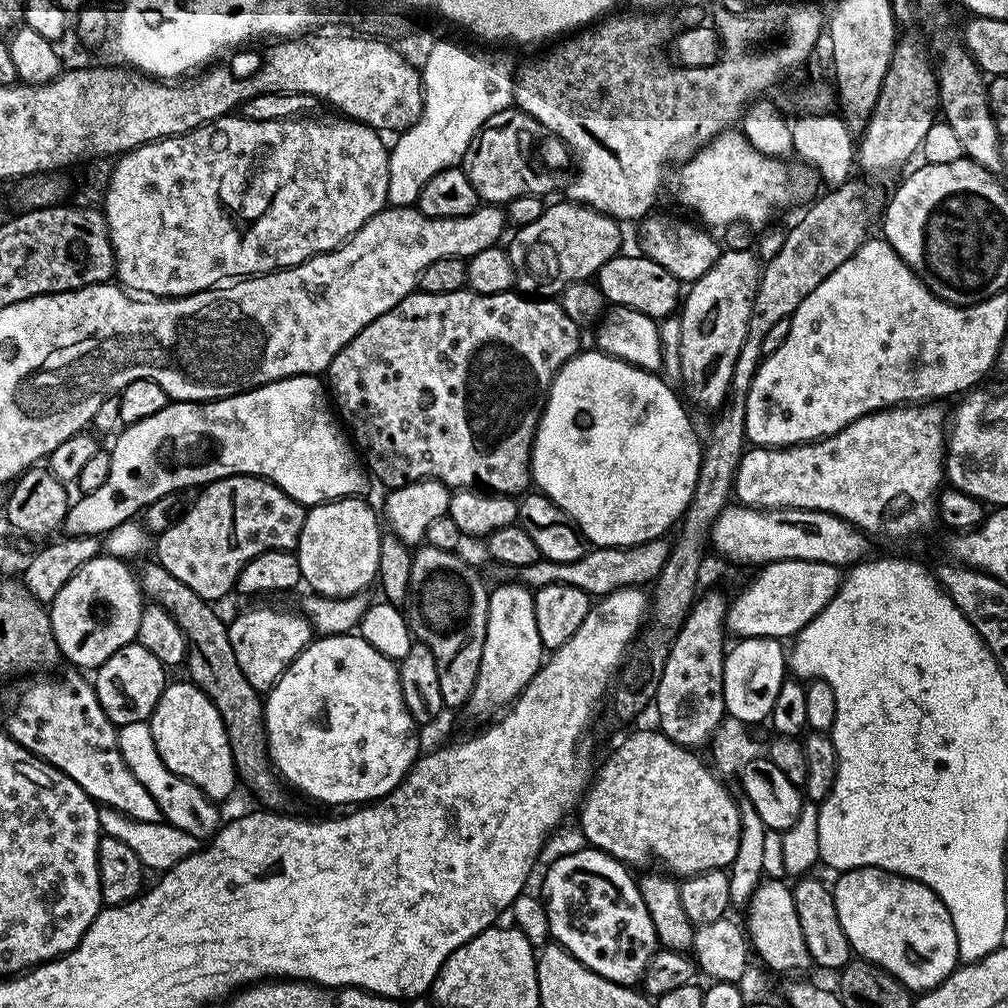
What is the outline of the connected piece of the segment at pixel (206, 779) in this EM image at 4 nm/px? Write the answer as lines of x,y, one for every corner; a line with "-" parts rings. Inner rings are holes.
169,683
156,703
150,717
154,746
170,771
198,786
211,800
223,802
238,785
226,726
204,691
194,683
183,683

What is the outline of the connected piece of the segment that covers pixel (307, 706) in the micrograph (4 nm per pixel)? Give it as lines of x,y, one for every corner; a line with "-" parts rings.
358,634
320,636
313,639
312,643
305,648
304,653
268,689
263,706
264,733
268,735
268,759
272,761
273,769
287,783
289,780
298,791
305,792
310,799
317,800
320,804
352,804
348,806
363,806
369,802
379,800
381,796
388,795
389,792
392,792
403,782
408,771
412,769
412,765
416,763
418,753
421,751
420,740
416,737
416,731
418,731
416,719
408,713
406,702
402,698
400,669
397,661
378,654
378,650
374,650
374,646
370,646
370,642
366,642

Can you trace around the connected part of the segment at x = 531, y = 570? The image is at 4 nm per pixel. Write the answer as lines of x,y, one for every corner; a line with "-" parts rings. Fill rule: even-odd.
661,538
645,544
635,544
629,548
598,548
585,551
578,562
550,562
546,559
535,560
530,566
519,569
519,583
535,590
551,584
578,586
578,590
588,593
589,597
608,596
619,588
648,586
656,579
656,575
666,566
669,541

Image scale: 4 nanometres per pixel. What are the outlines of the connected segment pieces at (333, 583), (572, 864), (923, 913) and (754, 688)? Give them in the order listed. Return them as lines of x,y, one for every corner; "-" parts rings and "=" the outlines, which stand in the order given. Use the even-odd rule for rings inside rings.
345,498
343,500
328,500
324,504
311,505
305,511
304,525
300,541
296,543
295,553
300,567
300,578
305,585
309,584
311,591
317,596
330,598
346,598
359,596
377,579
379,570
379,544
382,524
378,512
364,501
364,498
=
583,847
577,852
568,852
565,856
558,857
544,876
542,901
548,912
551,939
602,978
615,984
639,985
644,979
644,971
650,958
658,950
658,941
637,877
632,877
625,865
599,848
=
851,868
849,872
841,872
835,878
838,922
842,922
842,930
846,930
846,938
859,959
869,960
871,964
886,970
916,994
938,986
958,967
960,951
958,938
954,934
954,922
934,890
917,880
905,880
881,868
=
768,636
740,638
735,643
733,648
731,645
727,649
724,657
724,711
744,725
753,726
759,720
767,721
772,715
774,698
778,698
778,690
786,679
786,648
781,641
771,640

